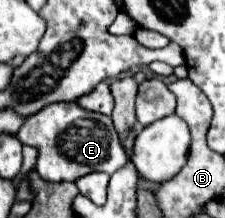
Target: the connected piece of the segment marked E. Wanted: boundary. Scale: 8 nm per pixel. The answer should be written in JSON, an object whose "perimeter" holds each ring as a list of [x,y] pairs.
{"perimeter":[[[73,102],[49,104],[35,116],[29,116],[17,132],[17,138],[23,145],[37,148],[39,156],[35,168],[43,180],[51,182],[73,182],[89,172],[113,174],[115,170],[123,168],[123,164],[127,164],[127,156],[119,146],[111,118],[83,110]]]}

